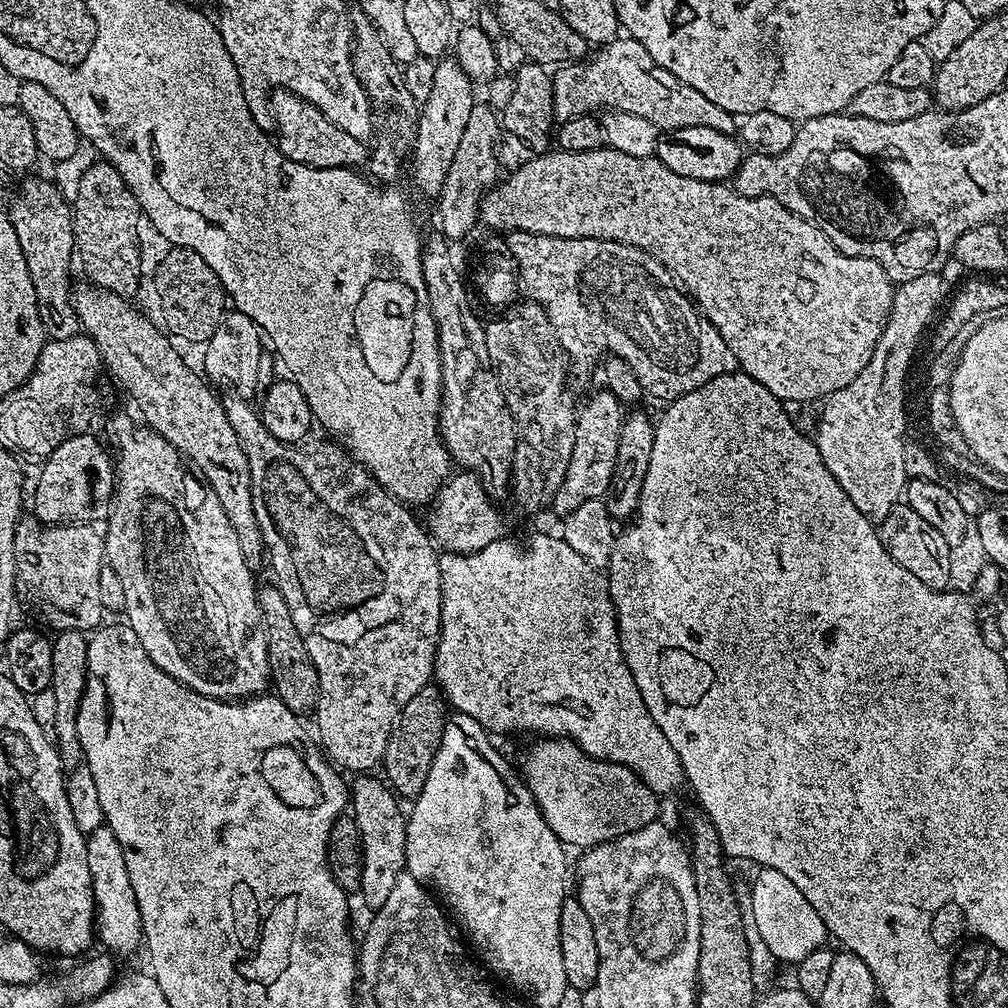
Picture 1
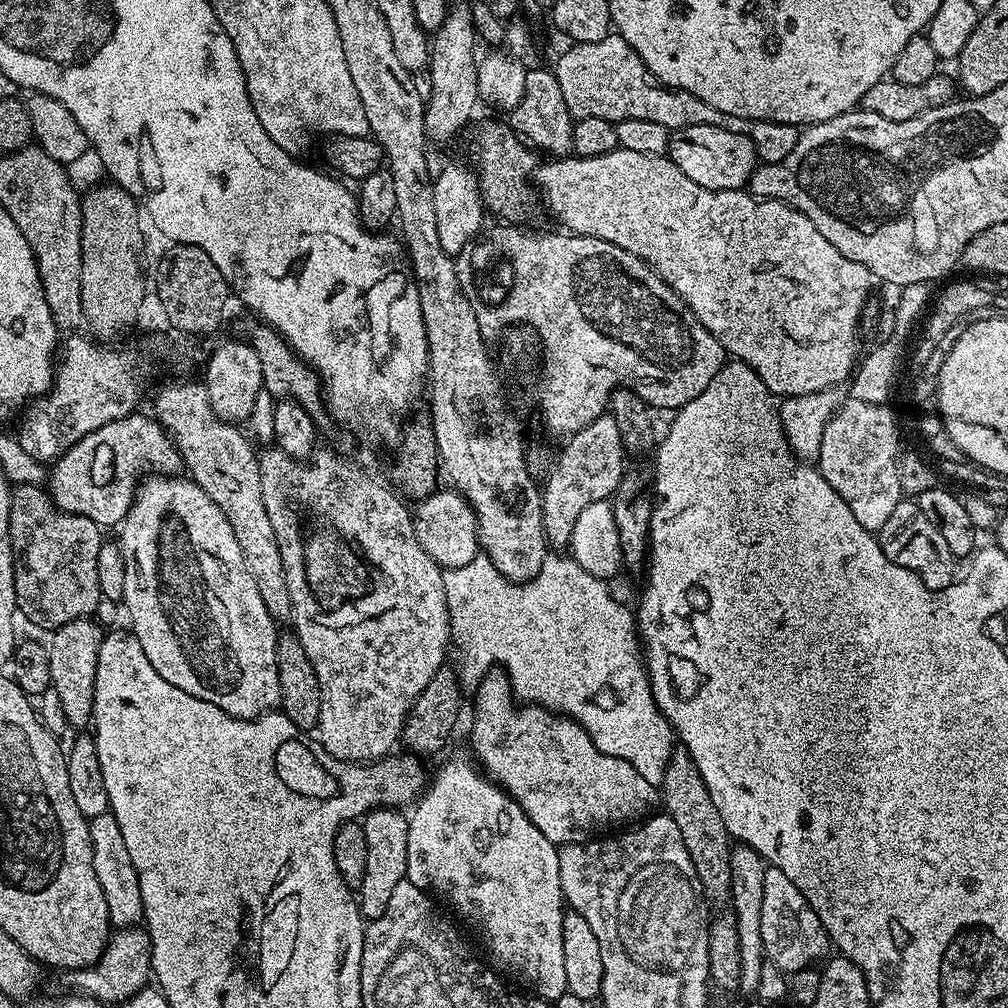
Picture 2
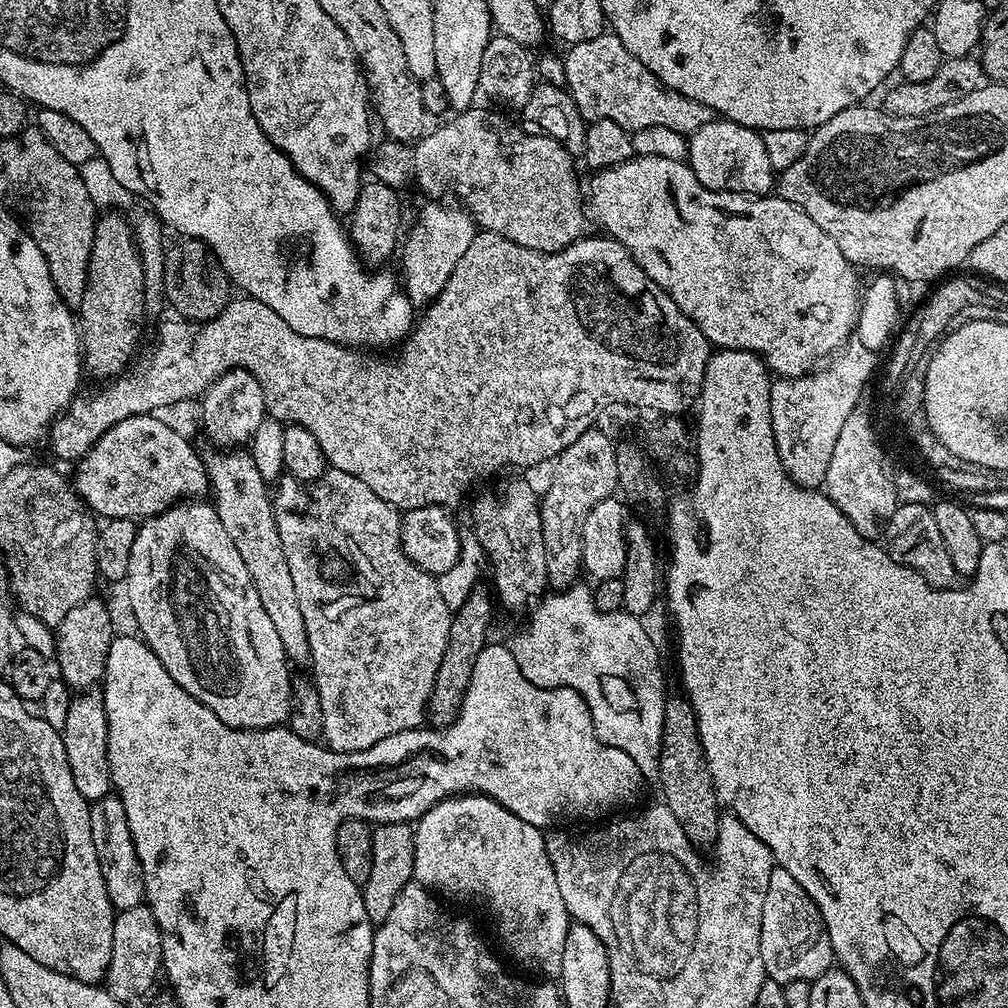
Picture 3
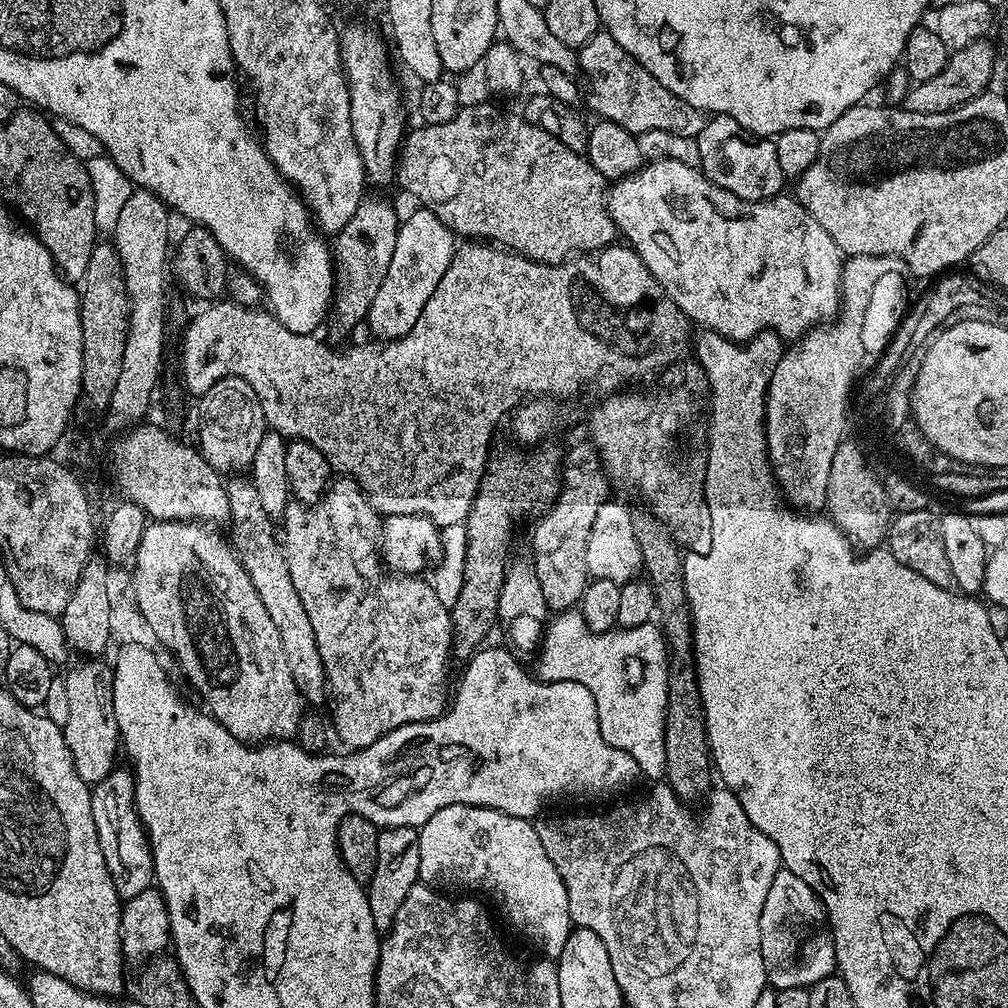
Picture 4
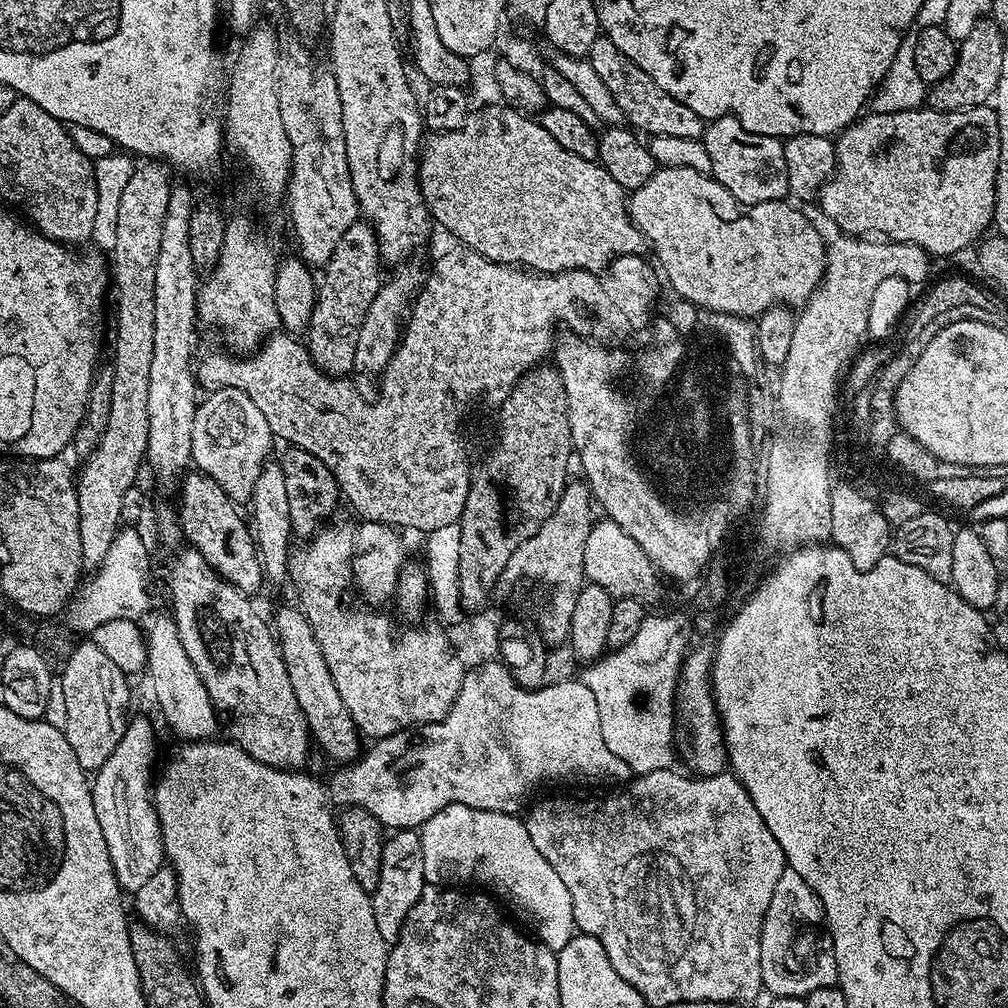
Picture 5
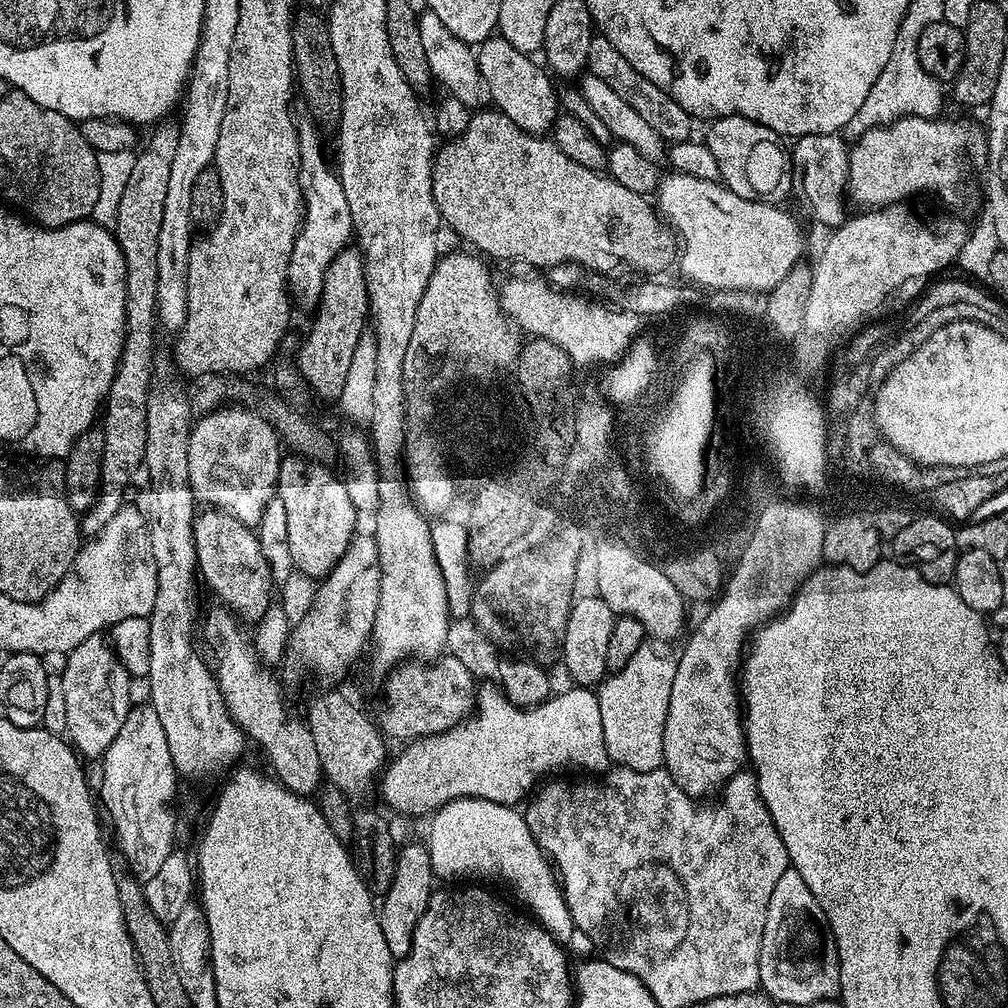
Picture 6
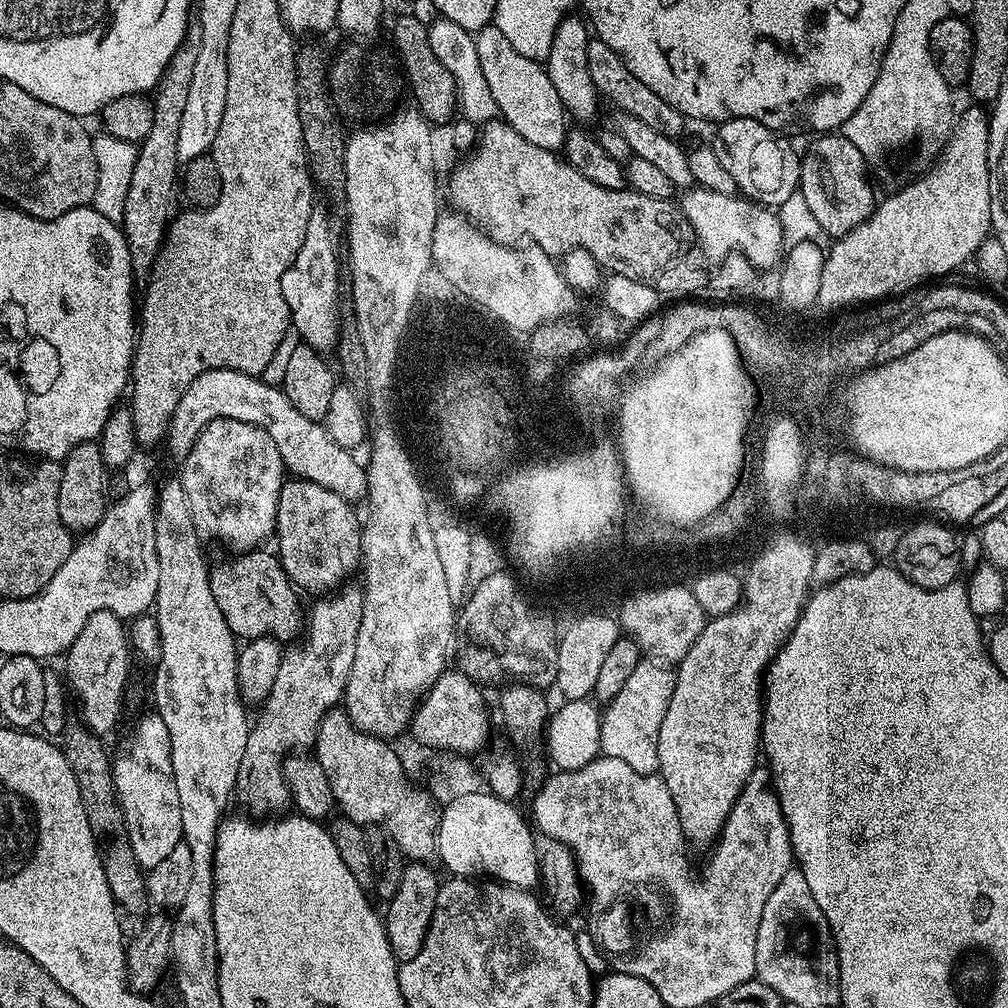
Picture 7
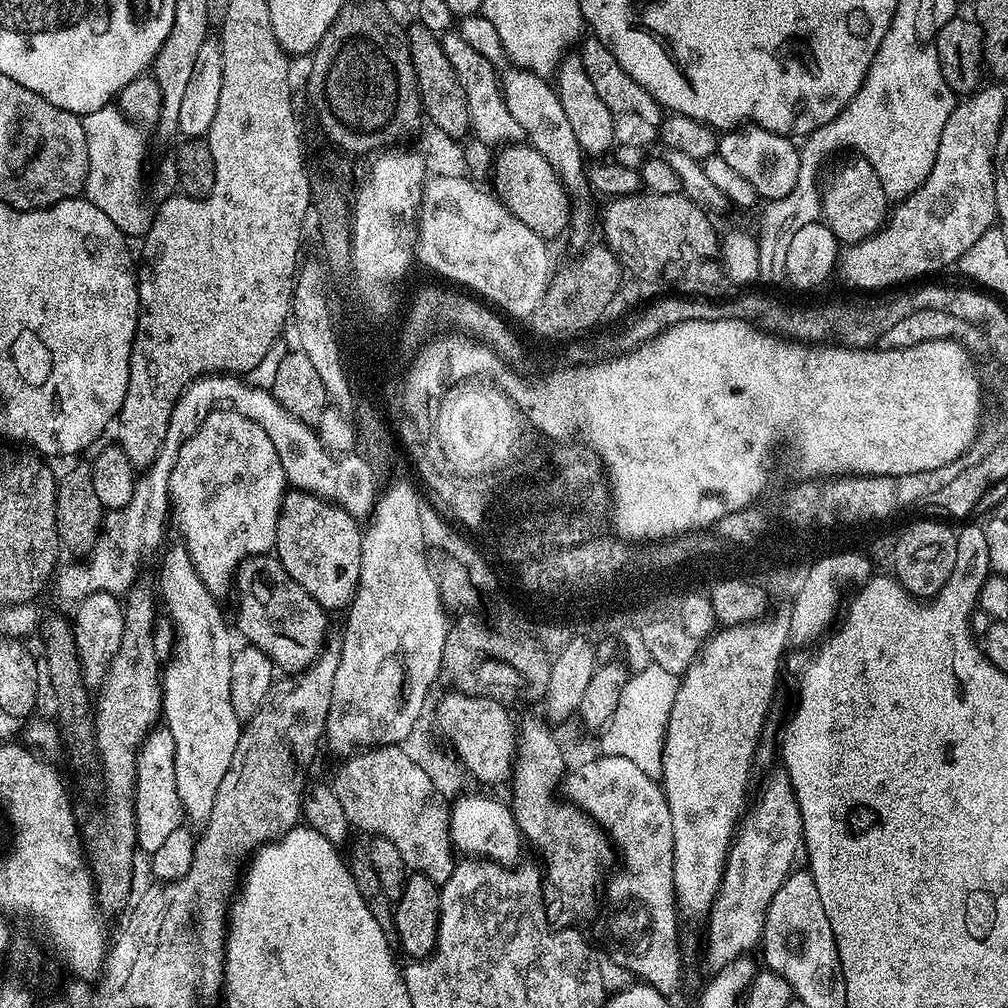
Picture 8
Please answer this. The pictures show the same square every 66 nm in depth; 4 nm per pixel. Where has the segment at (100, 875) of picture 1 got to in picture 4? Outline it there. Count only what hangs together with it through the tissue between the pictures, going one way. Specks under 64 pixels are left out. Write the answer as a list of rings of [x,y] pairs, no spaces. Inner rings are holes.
[[[116,766],[104,781],[92,788],[92,813],[98,826],[98,846],[102,846],[106,870],[110,870],[114,890],[121,901],[135,898],[142,890],[153,887],[152,848],[136,812],[136,782],[127,767]]]

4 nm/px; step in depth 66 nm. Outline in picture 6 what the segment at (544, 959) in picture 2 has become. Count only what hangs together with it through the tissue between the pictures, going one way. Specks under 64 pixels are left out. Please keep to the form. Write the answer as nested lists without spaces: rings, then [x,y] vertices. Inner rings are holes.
[[[452,800],[437,808],[428,828],[428,853],[432,875],[452,882],[488,882],[493,880],[516,892],[528,904],[537,924],[561,942],[574,936],[570,910],[566,906],[563,887],[547,856],[534,842],[530,826],[515,807],[495,804],[489,800]]]

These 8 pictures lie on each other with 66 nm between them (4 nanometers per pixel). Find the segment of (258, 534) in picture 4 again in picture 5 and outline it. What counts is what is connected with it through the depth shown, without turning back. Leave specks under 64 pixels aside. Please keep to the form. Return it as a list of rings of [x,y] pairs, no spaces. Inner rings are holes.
[[[293,606],[293,608],[280,608],[276,612],[276,624],[274,620],[274,628],[278,633],[278,643],[280,646],[280,653],[284,659],[284,665],[288,667],[288,673],[290,674],[290,686],[294,686],[294,698],[298,698],[298,706],[302,706],[302,714],[306,714],[306,722],[308,723],[308,730],[311,739],[329,756],[332,760],[348,760],[344,762],[352,762],[361,755],[362,748],[360,750],[360,743],[362,743],[362,737],[359,729],[356,728],[354,718],[350,716],[350,710],[346,710],[346,702],[342,702],[342,697],[338,694],[338,686],[334,686],[334,678],[330,674],[330,670],[326,666],[326,658],[322,658],[322,646],[318,646],[318,638],[314,638],[314,630],[310,626],[307,616],[304,615],[303,611],[299,607]]]

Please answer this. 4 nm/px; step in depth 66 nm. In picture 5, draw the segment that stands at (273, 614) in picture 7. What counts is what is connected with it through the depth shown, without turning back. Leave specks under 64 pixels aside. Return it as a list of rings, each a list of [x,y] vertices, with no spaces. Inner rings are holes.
[[[192,470],[183,477],[180,488],[180,510],[178,509],[178,521],[183,539],[189,540],[189,545],[194,546],[195,551],[202,554],[202,558],[206,558],[206,562],[213,568],[218,575],[226,582],[230,582],[236,588],[245,594],[252,594],[259,584],[265,583],[264,570],[261,564],[260,553],[257,552],[256,542],[253,540],[253,529],[250,527],[249,521],[240,517],[237,505],[222,490],[222,486],[218,486],[218,482],[214,482],[209,476],[205,476],[199,470]]]

